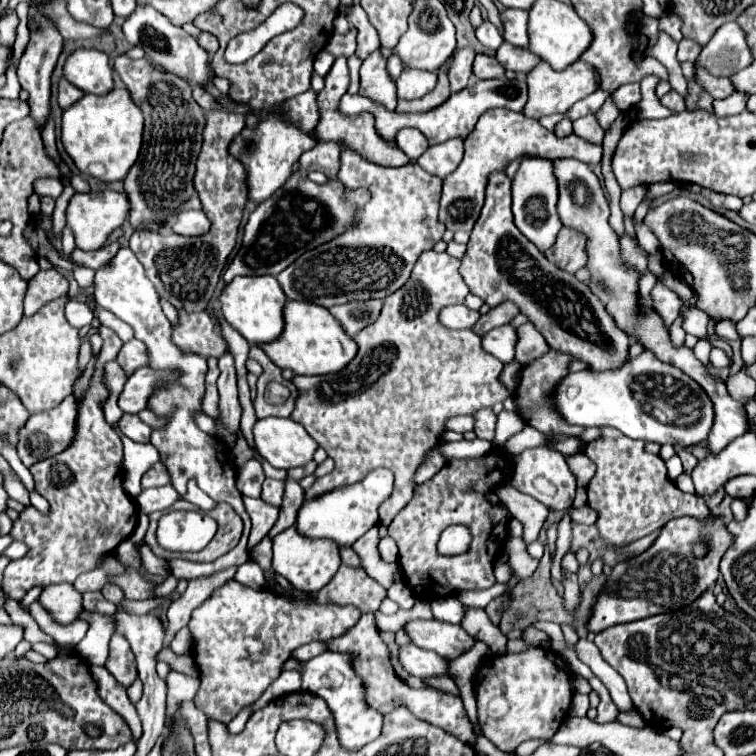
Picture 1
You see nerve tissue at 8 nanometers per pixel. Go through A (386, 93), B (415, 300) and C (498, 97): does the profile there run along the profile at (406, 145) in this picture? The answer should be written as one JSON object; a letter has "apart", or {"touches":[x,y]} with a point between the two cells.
{"A":"apart","B":"apart","C":{"touches":[413,127]}}

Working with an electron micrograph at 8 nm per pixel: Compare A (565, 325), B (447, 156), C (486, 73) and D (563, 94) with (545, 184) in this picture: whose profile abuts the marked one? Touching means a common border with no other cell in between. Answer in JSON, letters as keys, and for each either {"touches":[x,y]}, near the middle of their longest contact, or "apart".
{"A":{"touches":[517,226]},"B":"apart","C":"apart","D":"apart"}

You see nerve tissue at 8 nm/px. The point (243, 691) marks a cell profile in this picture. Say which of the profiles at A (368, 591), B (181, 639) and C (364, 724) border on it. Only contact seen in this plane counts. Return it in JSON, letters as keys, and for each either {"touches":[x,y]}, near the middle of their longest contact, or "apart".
{"A":{"touches":[313,602]},"B":{"touches":[191,636]},"C":{"touches":[283,663]}}

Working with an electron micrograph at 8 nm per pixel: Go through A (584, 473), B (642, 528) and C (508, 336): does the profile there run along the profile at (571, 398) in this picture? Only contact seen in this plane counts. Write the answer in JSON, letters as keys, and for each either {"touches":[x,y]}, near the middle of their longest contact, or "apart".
{"A":"apart","B":{"touches":[623,434]},"C":"apart"}

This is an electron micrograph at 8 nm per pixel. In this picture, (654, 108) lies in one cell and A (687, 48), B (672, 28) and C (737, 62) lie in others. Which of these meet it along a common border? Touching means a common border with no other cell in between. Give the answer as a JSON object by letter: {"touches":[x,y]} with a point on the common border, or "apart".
{"A":"apart","B":"apart","C":"apart"}

